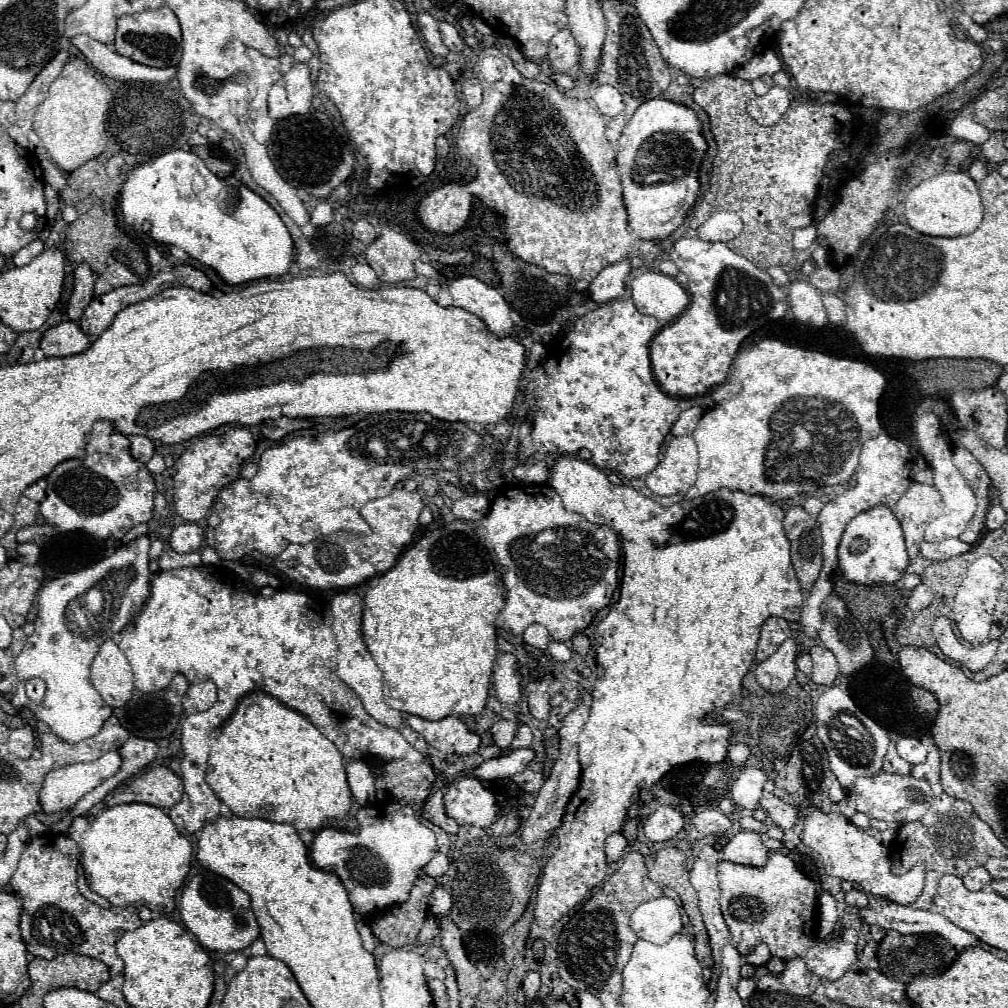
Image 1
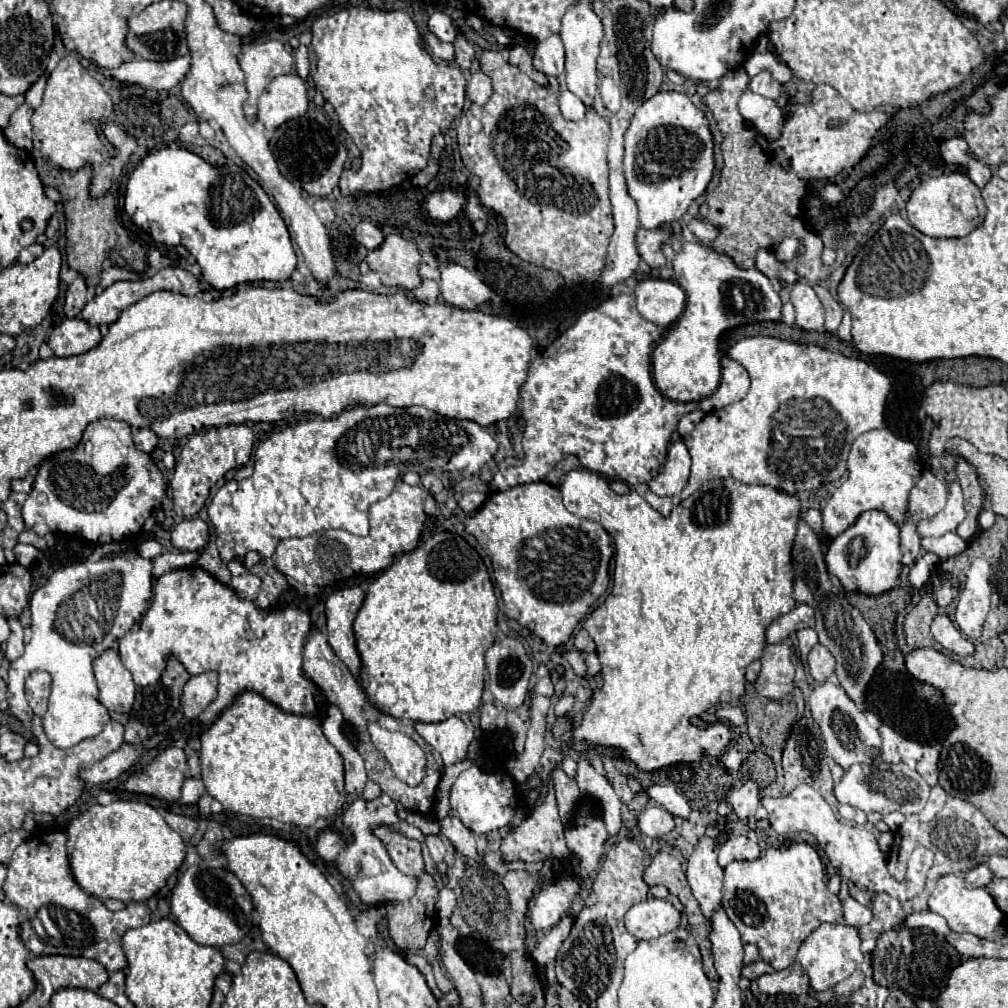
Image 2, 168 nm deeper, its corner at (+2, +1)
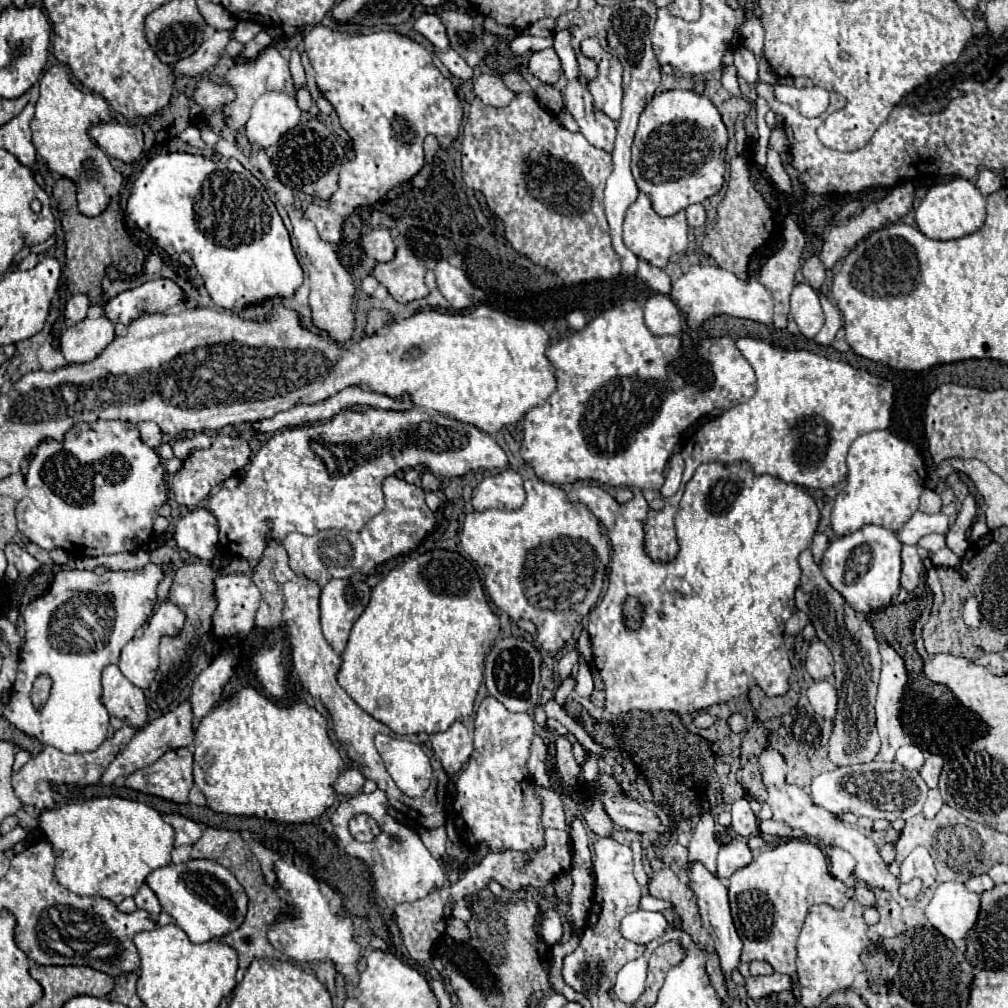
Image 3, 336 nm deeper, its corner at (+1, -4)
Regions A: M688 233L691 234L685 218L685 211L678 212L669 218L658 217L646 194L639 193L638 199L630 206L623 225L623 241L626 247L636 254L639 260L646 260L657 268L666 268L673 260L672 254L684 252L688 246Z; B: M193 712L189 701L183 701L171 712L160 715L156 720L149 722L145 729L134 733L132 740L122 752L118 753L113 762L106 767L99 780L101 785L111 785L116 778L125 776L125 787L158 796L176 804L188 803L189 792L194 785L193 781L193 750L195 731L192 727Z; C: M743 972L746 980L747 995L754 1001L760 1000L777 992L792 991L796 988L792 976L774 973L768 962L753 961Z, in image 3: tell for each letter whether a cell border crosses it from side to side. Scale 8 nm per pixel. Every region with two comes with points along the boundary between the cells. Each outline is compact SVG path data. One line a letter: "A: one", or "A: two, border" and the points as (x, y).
A: one
B: two, border (191, 748), (185, 746), (168, 749), (153, 762), (136, 769), (126, 777)
C: two, border (747, 970), (752, 976), (773, 973)

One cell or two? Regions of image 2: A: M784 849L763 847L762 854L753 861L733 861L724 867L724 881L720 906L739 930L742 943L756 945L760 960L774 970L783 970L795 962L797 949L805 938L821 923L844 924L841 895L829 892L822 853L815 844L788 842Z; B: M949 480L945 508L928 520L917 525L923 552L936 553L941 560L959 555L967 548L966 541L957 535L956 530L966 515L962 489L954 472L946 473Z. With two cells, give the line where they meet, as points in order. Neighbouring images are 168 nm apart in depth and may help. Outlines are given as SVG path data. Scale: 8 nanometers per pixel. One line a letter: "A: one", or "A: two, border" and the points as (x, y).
A: one
B: two, border (955, 532), (948, 531), (939, 536), (925, 537)

